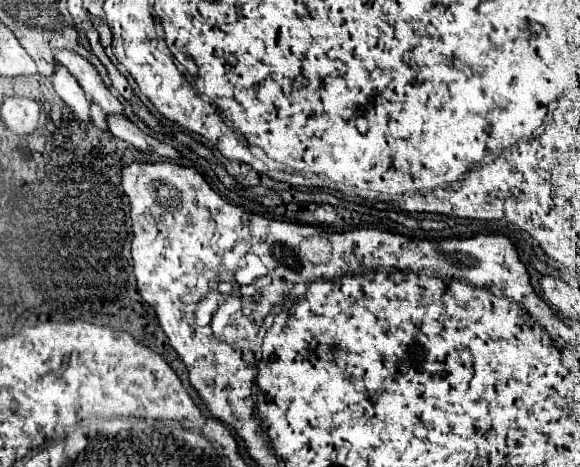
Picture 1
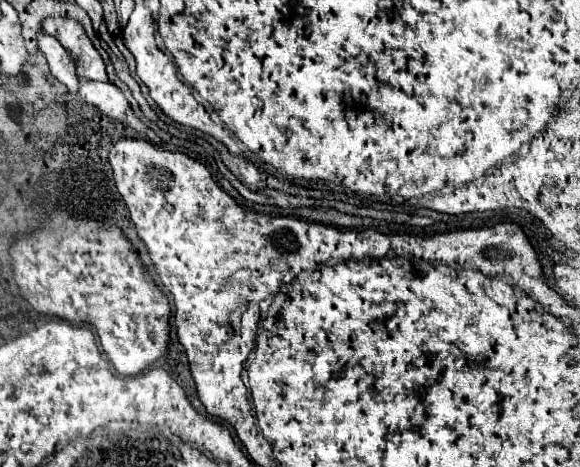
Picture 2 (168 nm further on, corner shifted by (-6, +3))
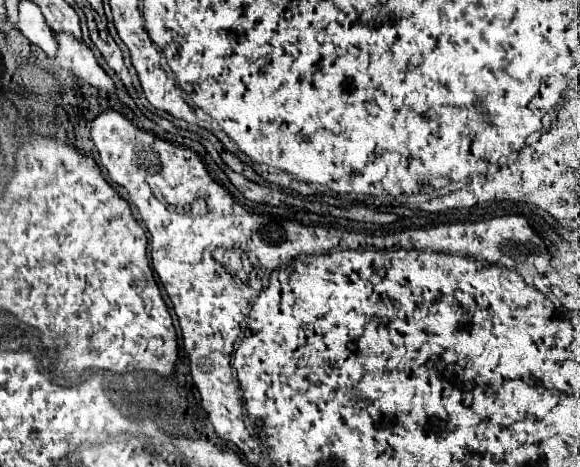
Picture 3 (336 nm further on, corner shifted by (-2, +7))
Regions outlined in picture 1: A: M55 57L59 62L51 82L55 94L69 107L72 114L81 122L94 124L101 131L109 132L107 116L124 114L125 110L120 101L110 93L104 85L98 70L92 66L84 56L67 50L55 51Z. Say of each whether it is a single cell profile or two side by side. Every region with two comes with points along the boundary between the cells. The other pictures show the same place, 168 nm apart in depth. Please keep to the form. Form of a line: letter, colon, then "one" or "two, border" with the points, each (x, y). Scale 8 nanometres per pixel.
A: two, border (59, 64), (75, 79), (85, 94), (85, 98), (89, 103), (92, 123)

